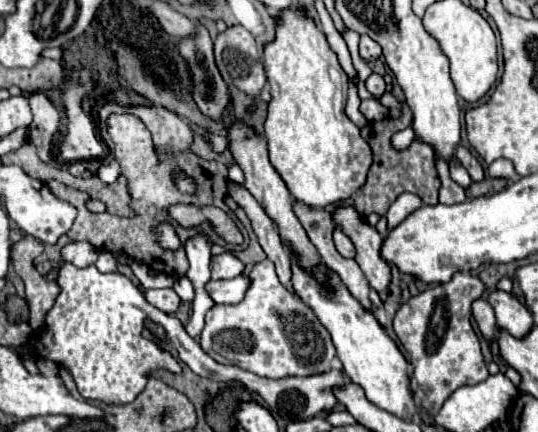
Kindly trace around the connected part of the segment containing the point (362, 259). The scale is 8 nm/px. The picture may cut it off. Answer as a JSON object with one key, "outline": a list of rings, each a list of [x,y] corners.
{"outline":[[[337,204],[337,208],[333,210],[333,222],[353,240],[357,250],[355,262],[363,270],[371,288],[377,292],[385,292],[391,280],[391,268],[379,254],[383,242],[379,232],[369,226],[353,206],[347,204]]]}

